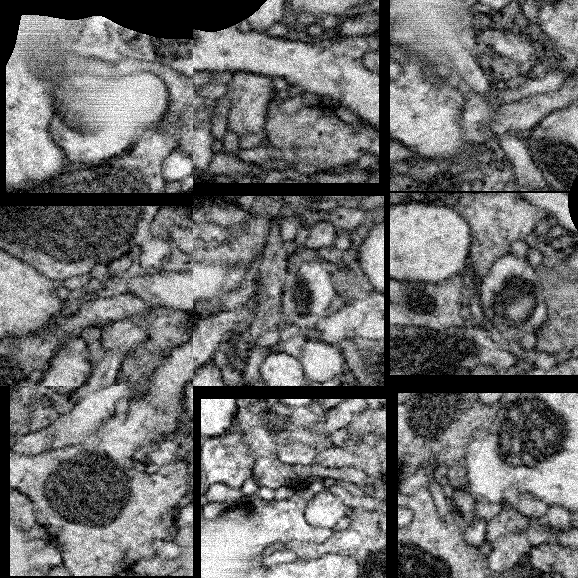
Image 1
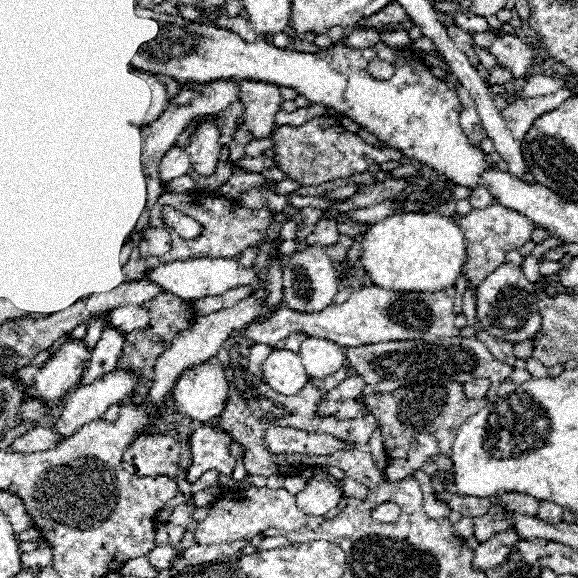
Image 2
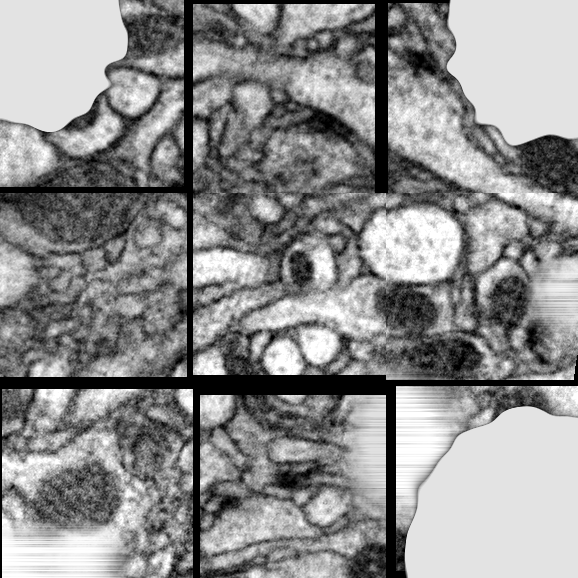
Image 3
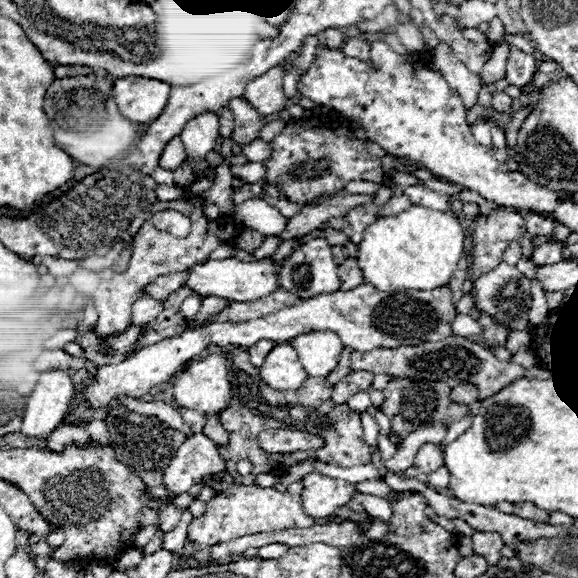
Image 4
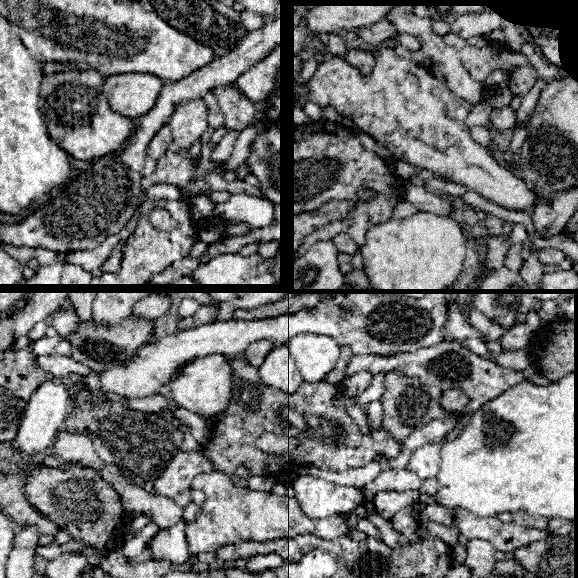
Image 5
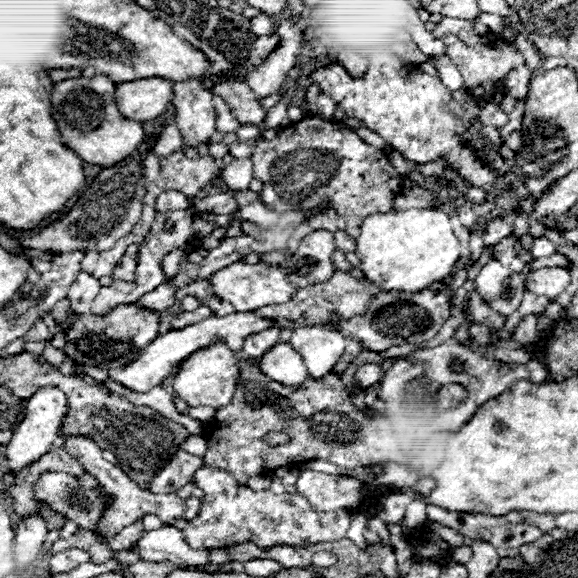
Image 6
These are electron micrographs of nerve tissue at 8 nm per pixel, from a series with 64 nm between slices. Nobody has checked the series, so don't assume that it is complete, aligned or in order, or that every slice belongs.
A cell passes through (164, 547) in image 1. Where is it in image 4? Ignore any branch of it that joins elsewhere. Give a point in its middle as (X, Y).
(155, 567)

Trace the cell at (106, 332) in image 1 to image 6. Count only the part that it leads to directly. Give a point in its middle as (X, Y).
(163, 298)

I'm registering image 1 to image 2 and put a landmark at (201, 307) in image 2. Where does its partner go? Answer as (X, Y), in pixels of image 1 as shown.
(199, 310)

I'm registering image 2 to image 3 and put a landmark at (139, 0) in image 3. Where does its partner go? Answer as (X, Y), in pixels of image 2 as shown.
(148, 7)

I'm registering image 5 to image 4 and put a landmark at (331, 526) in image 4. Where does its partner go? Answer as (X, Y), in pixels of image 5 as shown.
(327, 530)

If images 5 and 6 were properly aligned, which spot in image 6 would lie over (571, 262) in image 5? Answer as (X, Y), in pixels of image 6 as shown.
(566, 256)

